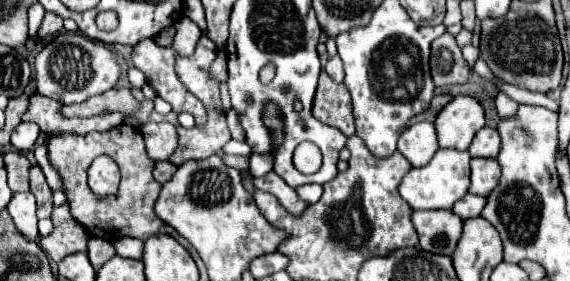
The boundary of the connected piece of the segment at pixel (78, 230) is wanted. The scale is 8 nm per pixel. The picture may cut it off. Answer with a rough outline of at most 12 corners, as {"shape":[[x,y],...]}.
{"shape":[[69,204],[53,208],[55,230],[39,246],[55,262],[87,252],[89,236]]}

